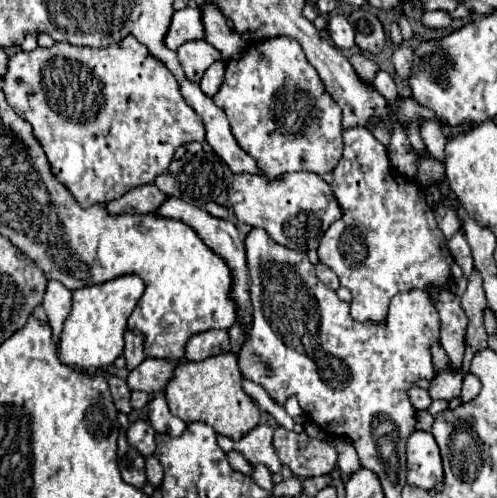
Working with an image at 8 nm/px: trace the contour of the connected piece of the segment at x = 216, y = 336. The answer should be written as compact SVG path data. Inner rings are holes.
M209 330L195 334L185 344L185 360L189 362L201 362L209 356L221 354L229 350L229 334L221 330Z

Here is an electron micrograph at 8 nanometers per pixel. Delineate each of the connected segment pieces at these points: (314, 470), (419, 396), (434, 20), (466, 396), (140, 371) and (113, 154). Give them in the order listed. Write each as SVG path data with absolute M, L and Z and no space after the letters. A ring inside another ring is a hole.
M279 426L273 434L273 446L283 466L289 466L293 476L305 480L311 476L331 474L337 464L337 450L325 440L311 438L305 432L289 432Z
M411 386L411 388L409 388L409 400L411 400L411 404L413 404L417 410L425 410L425 408L431 404L431 398L429 398L427 390L417 388L417 386Z
M425 12L421 16L421 24L427 26L427 28L443 28L443 26L449 26L451 18L447 12Z
M467 374L465 376L465 380L463 380L463 390L461 390L461 402L465 404L465 402L471 402L477 394L479 394L479 390L481 390L481 382L477 380L477 376L473 376L473 374Z
M145 358L135 370L131 370L127 384L131 390L143 390L153 394L165 388L171 378L173 378L173 366L169 360Z
M127 36L109 48L85 48L57 42L51 48L33 52L17 52L9 56L3 92L11 108L33 126L33 136L43 146L53 176L73 194L81 208L107 204L123 196L129 188L153 184L153 180L169 168L175 150L181 144L205 140L205 128L197 112L189 108L179 92L173 74L149 56L149 50ZM43 82L51 82L51 102Z

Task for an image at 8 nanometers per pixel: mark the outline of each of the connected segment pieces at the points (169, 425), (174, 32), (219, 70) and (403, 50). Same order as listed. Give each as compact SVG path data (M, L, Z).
M157 394L149 402L149 422L159 434L169 434L169 436L181 436L185 430L185 422L169 412L167 400L163 394Z
M183 8L173 14L169 36L165 36L165 44L171 50L177 50L185 42L191 40L203 40L205 38L205 28L203 28L203 14L201 8Z
M213 62L207 72L203 74L203 80L199 82L201 90L211 98L217 94L217 90L221 88L223 84L223 78L225 78L225 64L223 62Z
M401 44L401 46L393 52L393 56L391 56L391 62L393 62L393 66L395 66L395 72L397 72L399 76L403 76L403 78L409 76L411 60L413 60L413 50L411 50L409 46L405 46L405 44Z

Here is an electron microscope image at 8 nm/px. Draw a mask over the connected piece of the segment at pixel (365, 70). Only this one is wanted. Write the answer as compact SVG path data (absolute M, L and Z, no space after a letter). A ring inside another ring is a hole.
M353 54L353 56L349 58L349 62L351 62L351 66L355 68L355 72L357 72L357 76L361 78L361 82L365 82L365 84L369 84L369 82L373 80L373 76L377 74L377 64L375 64L369 56Z

